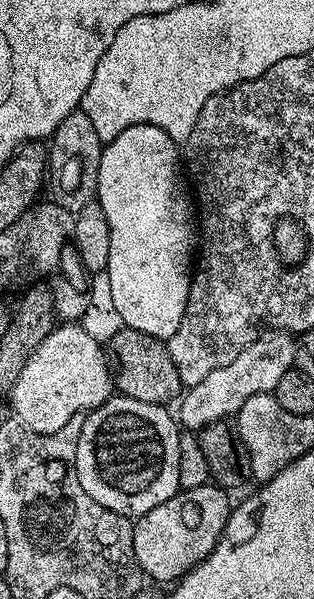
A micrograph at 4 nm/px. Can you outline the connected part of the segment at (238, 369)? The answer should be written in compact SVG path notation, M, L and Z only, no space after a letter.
M272 331L260 336L255 342L251 342L239 354L227 362L227 366L219 366L219 370L211 370L203 382L188 389L180 397L181 416L179 412L179 424L185 430L200 430L213 424L216 420L236 417L237 412L251 398L260 392L273 392L279 386L279 378L287 374L294 367L293 359L297 353L294 337L287 332Z

